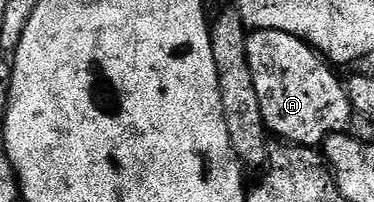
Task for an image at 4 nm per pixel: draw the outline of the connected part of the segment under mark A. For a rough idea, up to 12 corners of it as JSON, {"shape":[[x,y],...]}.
{"shape":[[302,37],[247,54],[268,134],[319,147],[350,126],[346,84]]}

